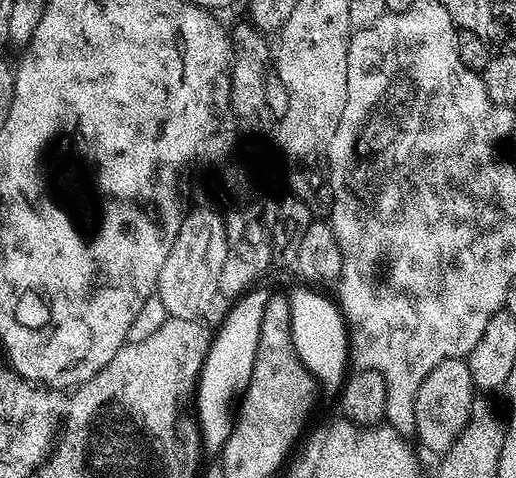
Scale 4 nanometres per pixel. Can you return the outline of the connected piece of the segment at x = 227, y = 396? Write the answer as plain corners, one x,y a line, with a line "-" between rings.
254,287
241,294
231,305
222,327
215,332
211,347
204,361
200,380
197,381
194,409
197,414
197,428
200,433
208,433
208,439
201,440
201,448
208,456
219,456
225,447
226,439
232,433
234,408
243,396
253,373
254,355
257,354
258,337
261,334
262,314
271,297
271,290

